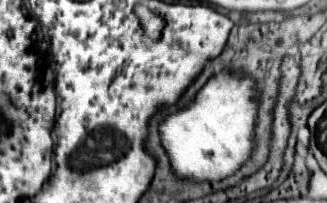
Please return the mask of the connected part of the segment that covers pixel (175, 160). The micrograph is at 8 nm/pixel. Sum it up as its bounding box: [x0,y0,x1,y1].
[159,72,259,182]

